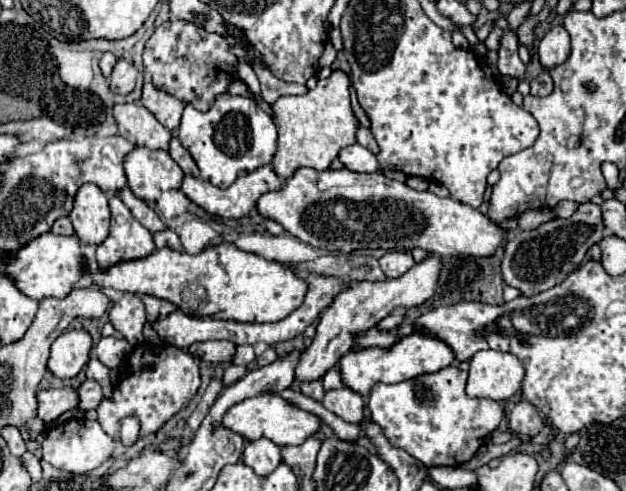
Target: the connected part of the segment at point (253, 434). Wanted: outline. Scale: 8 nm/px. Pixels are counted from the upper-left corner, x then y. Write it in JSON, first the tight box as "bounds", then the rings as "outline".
{"bounds":[222,394,322,446],"outline":[[[262,394],[262,396],[256,396],[256,398],[246,398],[244,402],[232,406],[226,412],[222,424],[228,426],[230,430],[238,432],[246,440],[258,440],[258,438],[266,436],[278,446],[288,446],[288,444],[298,446],[306,438],[316,434],[320,430],[322,422],[320,422],[320,418],[316,414],[310,414],[310,412],[306,412],[302,408],[296,408],[292,402],[286,402],[278,394]]]}

